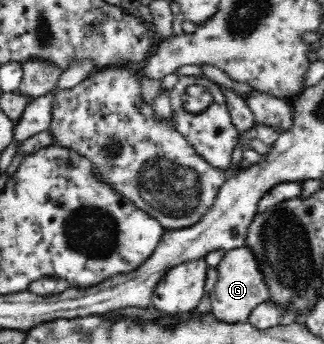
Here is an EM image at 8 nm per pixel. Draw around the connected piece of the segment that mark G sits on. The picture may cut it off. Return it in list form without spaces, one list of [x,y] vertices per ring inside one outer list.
[[[247,246],[228,250],[216,268],[218,279],[209,293],[211,316],[221,323],[247,323],[252,310],[269,301],[269,291],[266,290],[265,281],[261,278],[261,271],[257,270],[253,252],[249,251]]]

